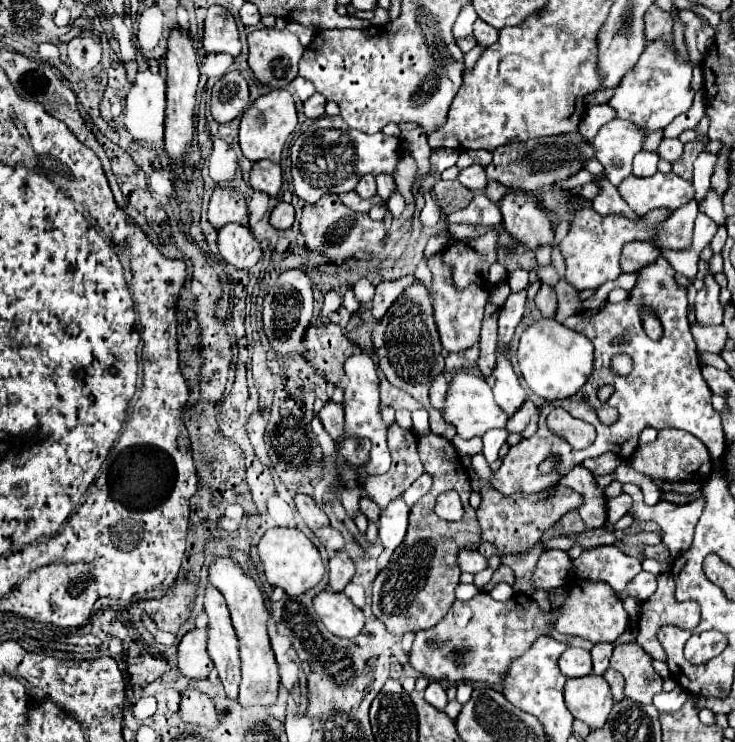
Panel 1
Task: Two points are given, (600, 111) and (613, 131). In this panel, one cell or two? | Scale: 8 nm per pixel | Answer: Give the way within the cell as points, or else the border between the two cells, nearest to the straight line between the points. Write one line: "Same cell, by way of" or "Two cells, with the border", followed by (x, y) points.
Two cells, with the border (591, 141), (598, 134), (602, 126), (605, 126), (617, 117)

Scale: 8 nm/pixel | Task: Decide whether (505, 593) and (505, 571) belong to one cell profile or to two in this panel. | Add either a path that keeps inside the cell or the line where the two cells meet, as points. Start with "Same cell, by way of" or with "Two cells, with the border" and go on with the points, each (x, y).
Two cells, with the border (490, 593), (490, 590), (500, 582), (507, 582), (513, 585)

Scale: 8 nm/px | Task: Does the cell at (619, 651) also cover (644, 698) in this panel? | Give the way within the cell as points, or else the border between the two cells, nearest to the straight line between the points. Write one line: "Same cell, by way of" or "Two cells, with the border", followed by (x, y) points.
Same cell, by way of (635, 674)

